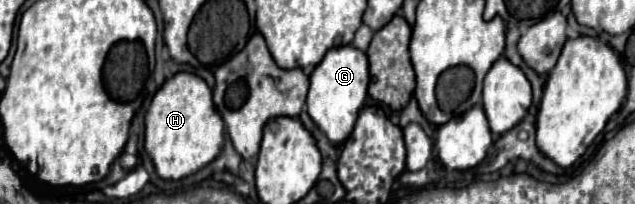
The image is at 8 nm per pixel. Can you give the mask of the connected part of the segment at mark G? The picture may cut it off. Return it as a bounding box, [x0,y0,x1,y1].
[306,45,368,145]

